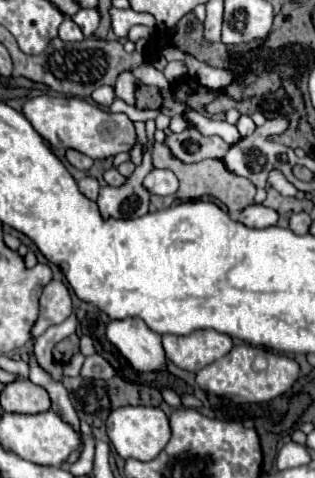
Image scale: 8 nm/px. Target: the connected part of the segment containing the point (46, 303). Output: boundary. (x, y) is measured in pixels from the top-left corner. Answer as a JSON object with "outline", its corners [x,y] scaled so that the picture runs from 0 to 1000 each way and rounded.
{"outline":[[[162,586],[124,623],[124,665],[98,686],[98,711],[117,711],[156,682],[194,678],[225,661],[225,619],[200,590]]]}

